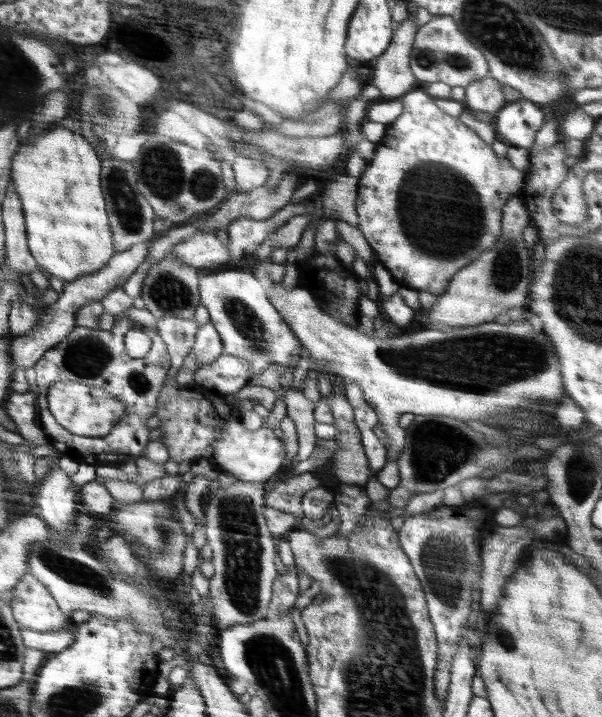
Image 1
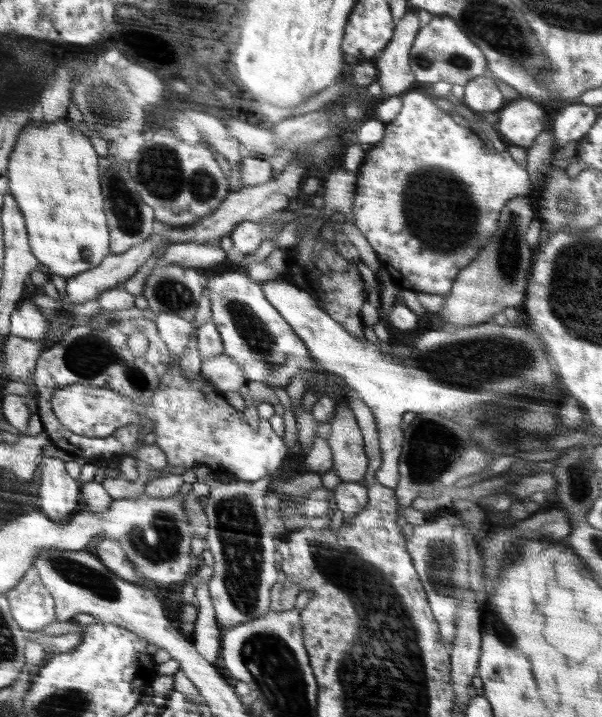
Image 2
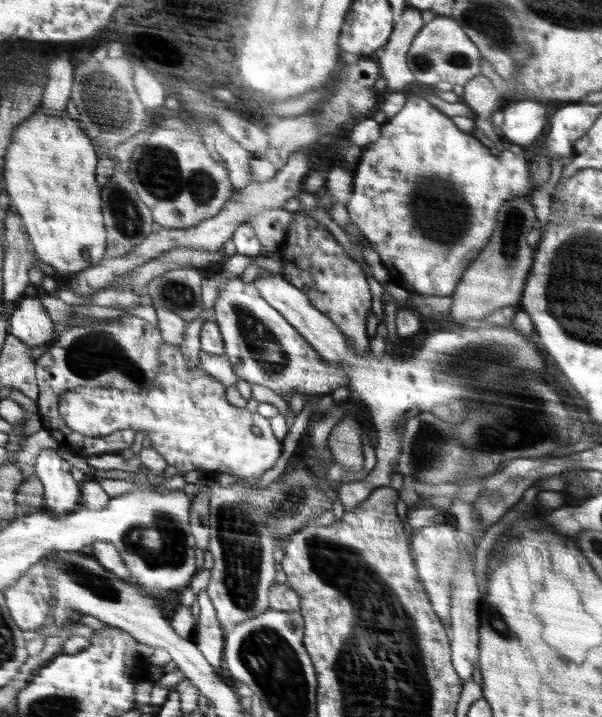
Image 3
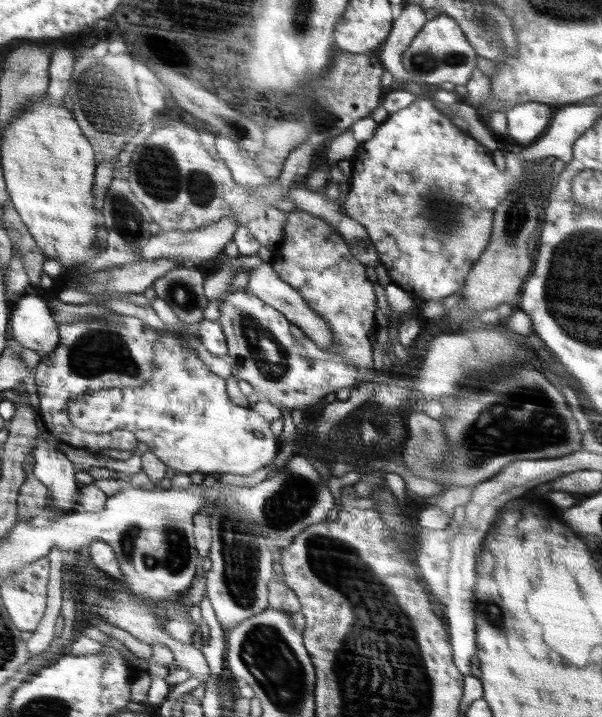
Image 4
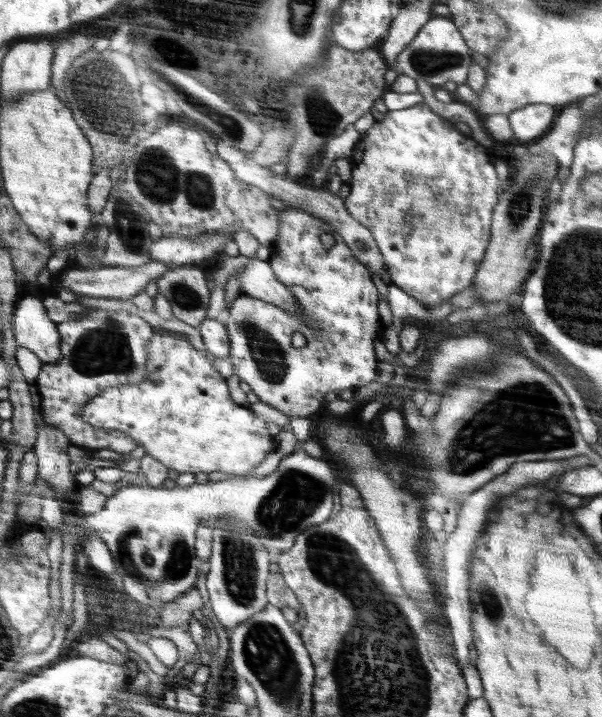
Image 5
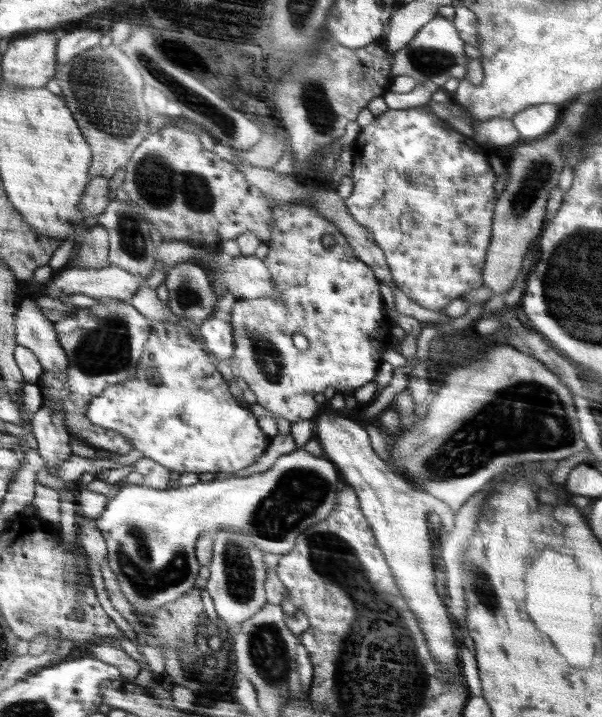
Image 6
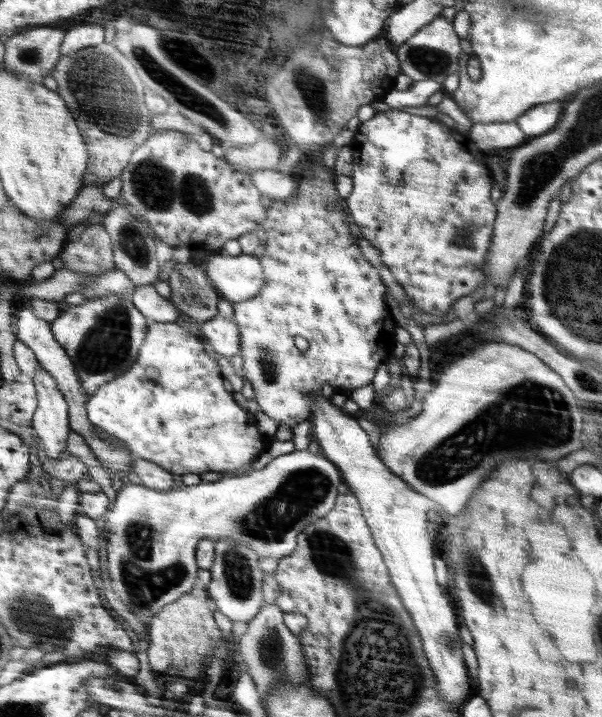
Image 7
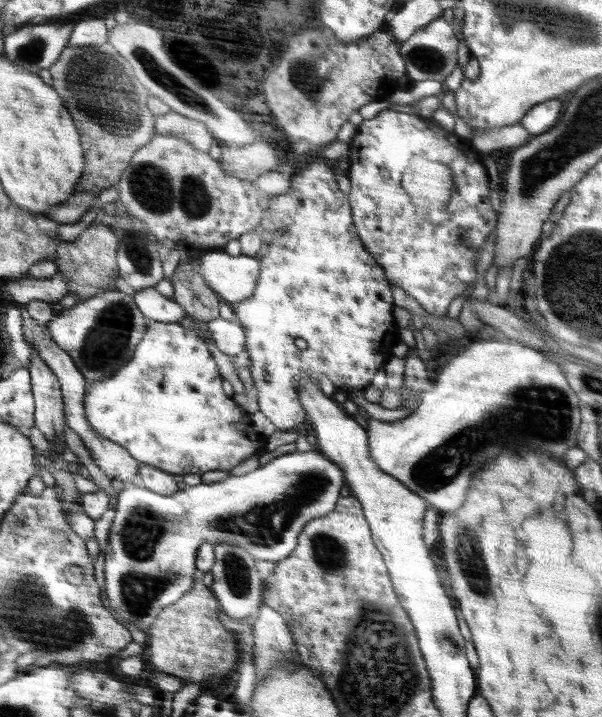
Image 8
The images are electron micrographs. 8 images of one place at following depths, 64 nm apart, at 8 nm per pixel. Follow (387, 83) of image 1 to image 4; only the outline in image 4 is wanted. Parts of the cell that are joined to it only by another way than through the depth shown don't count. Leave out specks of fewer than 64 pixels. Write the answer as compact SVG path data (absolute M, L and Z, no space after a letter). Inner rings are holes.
M410 4L394 19L389 37L383 42L378 57L386 72L393 76L392 89L400 86L405 80L414 80L414 76L402 64L402 53L410 46L412 39L426 21L424 7Z

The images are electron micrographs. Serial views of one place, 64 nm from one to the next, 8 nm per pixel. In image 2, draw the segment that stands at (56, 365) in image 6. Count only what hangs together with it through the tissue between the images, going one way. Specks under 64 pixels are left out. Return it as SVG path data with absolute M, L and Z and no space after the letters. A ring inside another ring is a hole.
M21 300L10 316L9 335L40 341L48 331L48 320L32 300Z

